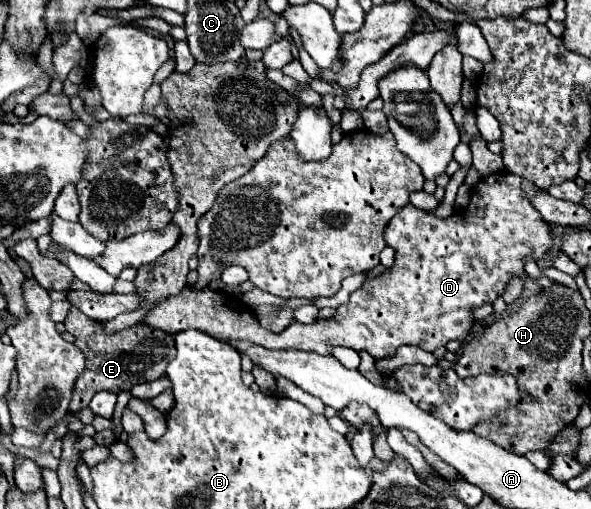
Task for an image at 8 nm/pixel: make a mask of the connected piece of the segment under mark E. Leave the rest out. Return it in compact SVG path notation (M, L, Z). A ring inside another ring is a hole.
M71 306L69 314L67 314L65 330L75 336L75 346L85 354L85 370L73 386L73 396L71 396L71 404L69 404L71 412L79 412L79 410L87 408L91 398L95 396L95 392L107 390L107 392L119 394L123 390L131 390L137 384L153 382L153 380L165 376L167 364L177 354L173 334L161 332L161 330L145 326L145 324L135 324L123 332L107 334L99 322L91 320L75 306Z

